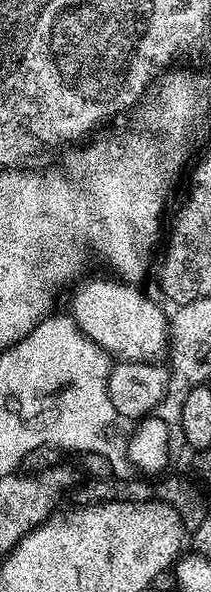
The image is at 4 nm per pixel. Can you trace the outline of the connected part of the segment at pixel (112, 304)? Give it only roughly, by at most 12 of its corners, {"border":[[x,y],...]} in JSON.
{"border":[[136,284],[76,286],[73,322],[110,358],[160,362],[167,313]]}

